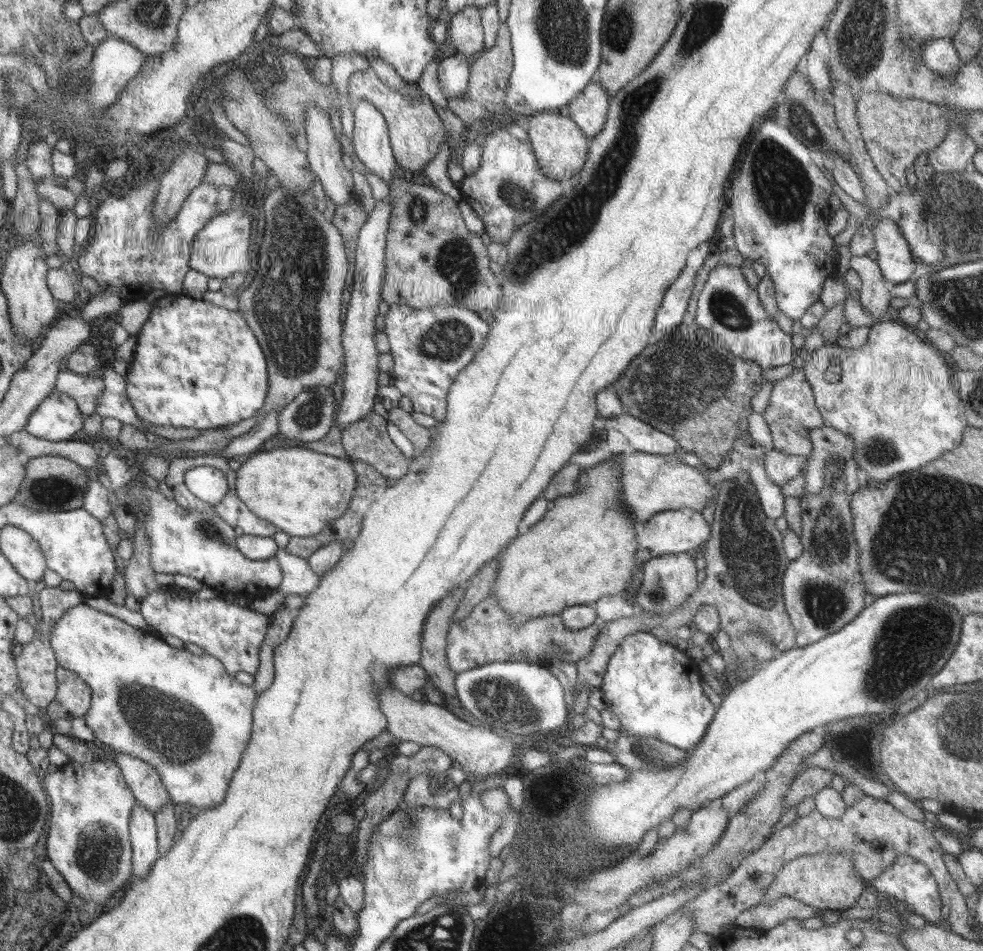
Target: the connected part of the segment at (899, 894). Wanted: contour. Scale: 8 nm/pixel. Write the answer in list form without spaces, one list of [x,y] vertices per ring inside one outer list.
[[[897,856],[897,860],[891,864],[889,870],[885,870],[881,876],[873,878],[873,882],[869,882],[869,890],[875,892],[877,896],[889,896],[889,898],[897,898],[899,902],[905,902],[907,908],[911,912],[915,912],[917,916],[921,916],[927,924],[935,924],[939,928],[949,930],[949,924],[943,920],[941,916],[941,902],[939,902],[939,894],[937,894],[937,884],[933,880],[933,876],[929,874],[929,870],[917,862],[911,860],[907,856]]]

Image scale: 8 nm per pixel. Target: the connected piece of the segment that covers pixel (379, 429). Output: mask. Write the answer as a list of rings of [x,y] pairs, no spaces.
[[[369,412],[363,418],[359,418],[357,422],[349,424],[341,432],[341,446],[343,446],[343,450],[345,450],[345,454],[349,456],[351,462],[361,460],[361,462],[373,466],[379,474],[383,474],[385,478],[389,478],[393,482],[393,480],[399,480],[407,474],[407,470],[411,466],[411,460],[393,446],[393,442],[387,436],[387,424],[389,424],[387,418],[381,418],[373,412]]]

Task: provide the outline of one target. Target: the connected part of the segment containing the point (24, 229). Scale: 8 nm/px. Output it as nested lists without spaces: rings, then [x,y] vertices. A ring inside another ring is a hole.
[[[25,162],[13,164],[13,172],[17,176],[17,194],[11,200],[11,224],[19,234],[21,242],[41,240],[37,236],[39,226],[39,196],[35,192],[35,180],[25,170]]]

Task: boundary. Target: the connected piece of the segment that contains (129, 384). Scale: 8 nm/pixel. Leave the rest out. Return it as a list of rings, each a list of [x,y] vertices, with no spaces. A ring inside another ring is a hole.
[[[165,294],[153,302],[149,320],[135,334],[135,354],[125,372],[125,396],[141,422],[171,428],[219,430],[231,424],[253,420],[269,396],[269,362],[265,362],[263,348],[247,328],[247,322],[237,312],[189,298],[187,294]]]

